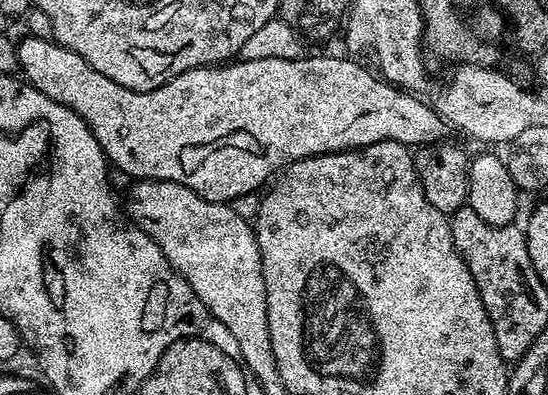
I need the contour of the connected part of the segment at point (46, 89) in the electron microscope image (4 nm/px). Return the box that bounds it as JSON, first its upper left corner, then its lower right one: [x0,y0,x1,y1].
[17,34,448,204]

